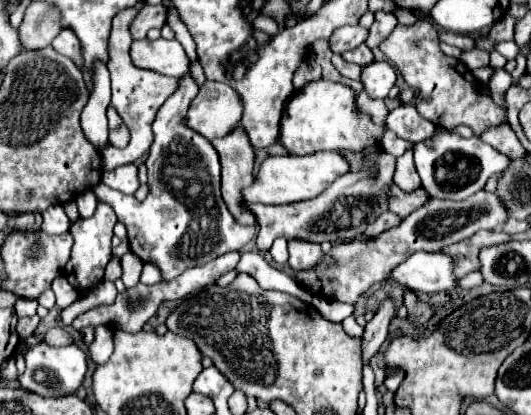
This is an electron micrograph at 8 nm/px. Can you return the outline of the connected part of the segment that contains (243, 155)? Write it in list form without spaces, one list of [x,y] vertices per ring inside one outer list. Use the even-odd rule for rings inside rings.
[[[241,124],[223,138],[215,138],[213,148],[217,148],[221,160],[221,192],[229,210],[241,224],[255,224],[253,216],[241,208],[241,188],[253,182],[253,146]]]

